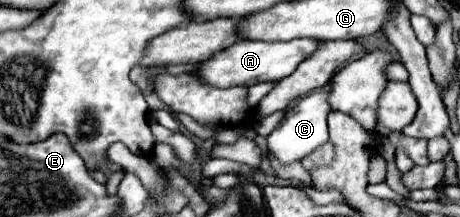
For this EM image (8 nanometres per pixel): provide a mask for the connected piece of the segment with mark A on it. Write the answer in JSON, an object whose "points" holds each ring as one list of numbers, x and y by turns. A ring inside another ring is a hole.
{"points":[[291,39,291,41,239,41,233,47,217,53,217,57,205,61,199,71,207,83,213,87,235,87,235,85,257,85,261,81,279,81,291,75,303,59,307,59,321,41,317,39]]}

